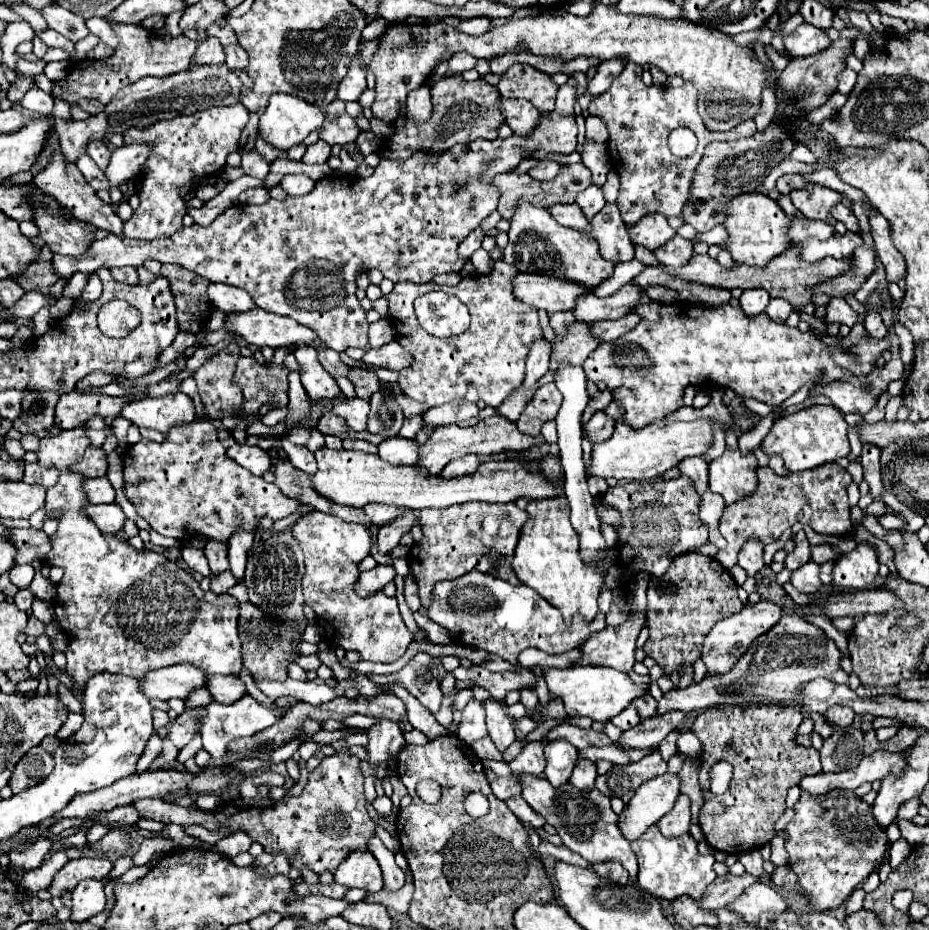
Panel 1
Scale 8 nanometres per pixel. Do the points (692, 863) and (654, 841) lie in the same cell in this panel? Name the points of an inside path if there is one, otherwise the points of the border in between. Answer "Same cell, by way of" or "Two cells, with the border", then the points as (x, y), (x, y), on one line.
Same cell, by way of (669, 865)

